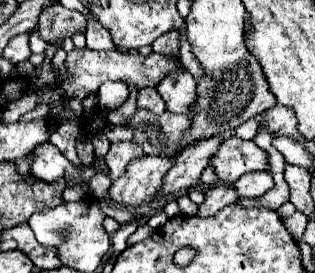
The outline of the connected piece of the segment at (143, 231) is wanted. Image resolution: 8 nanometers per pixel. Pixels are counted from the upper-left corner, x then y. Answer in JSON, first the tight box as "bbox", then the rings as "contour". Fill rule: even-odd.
{"bbox":[127,224,153,246],"contour":[[[139,224],[139,228],[137,228],[129,238],[127,238],[127,246],[133,246],[133,244],[145,240],[151,232],[153,232],[153,228],[151,228],[149,224]]]}

